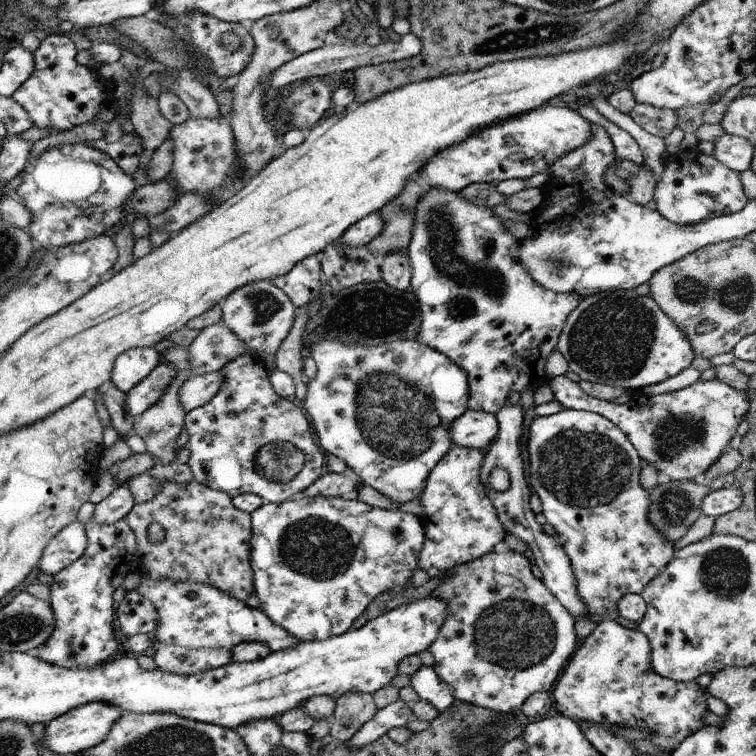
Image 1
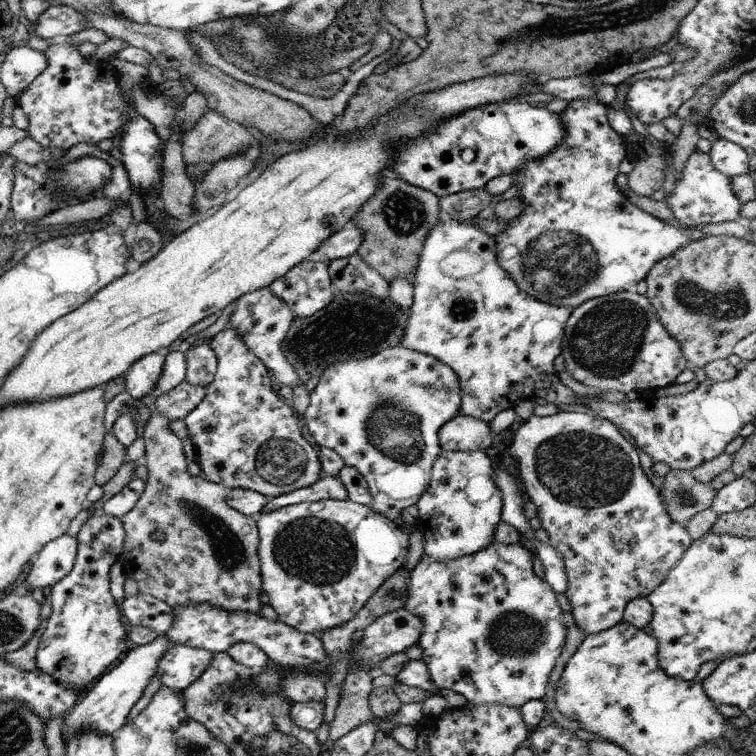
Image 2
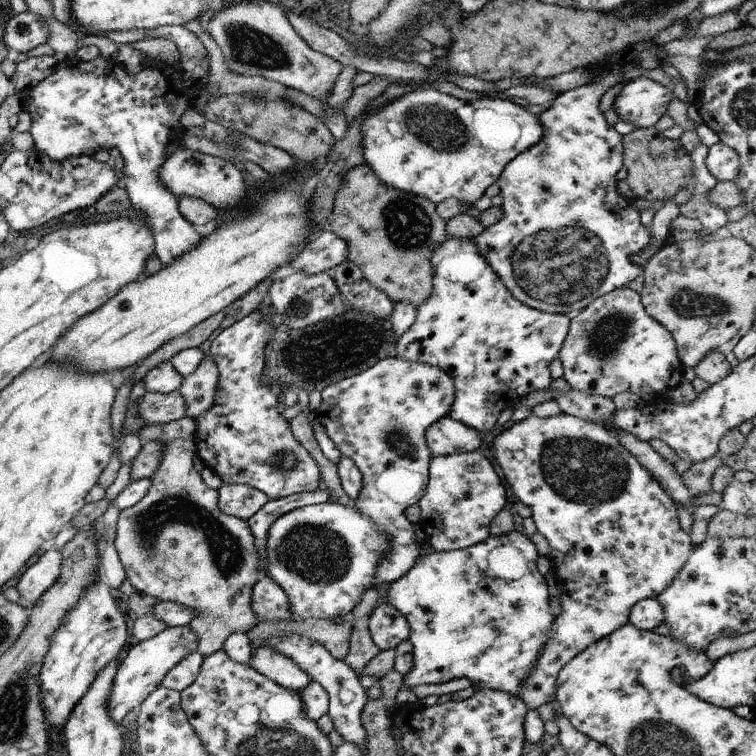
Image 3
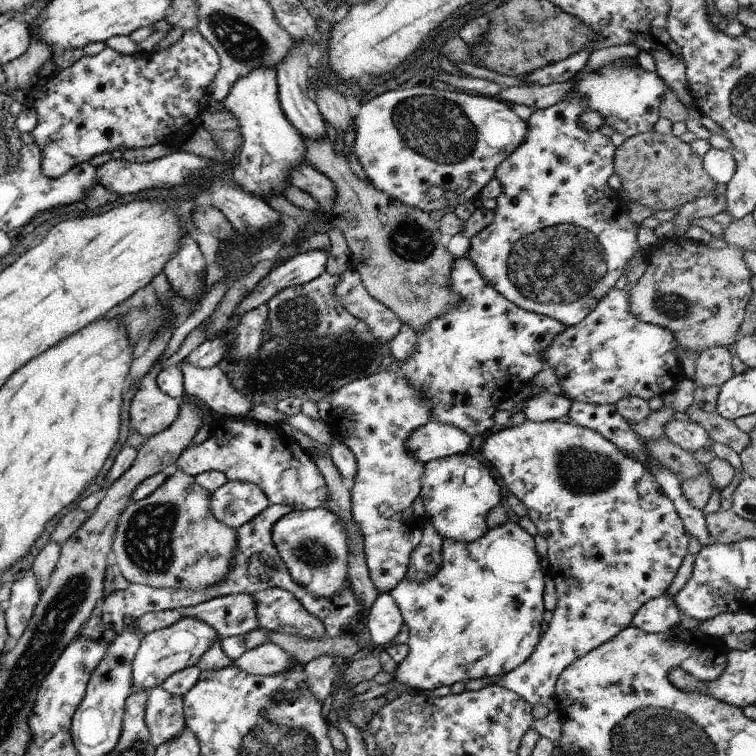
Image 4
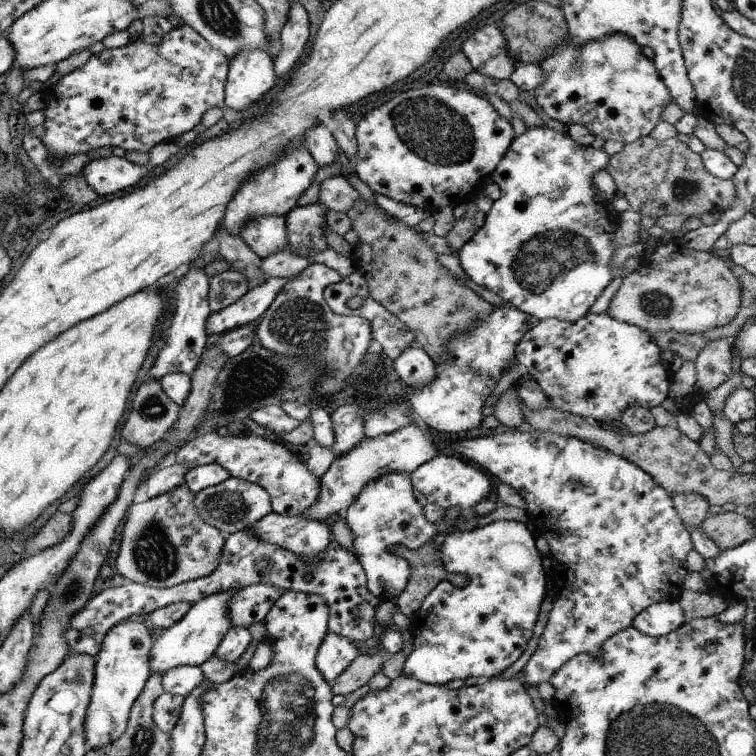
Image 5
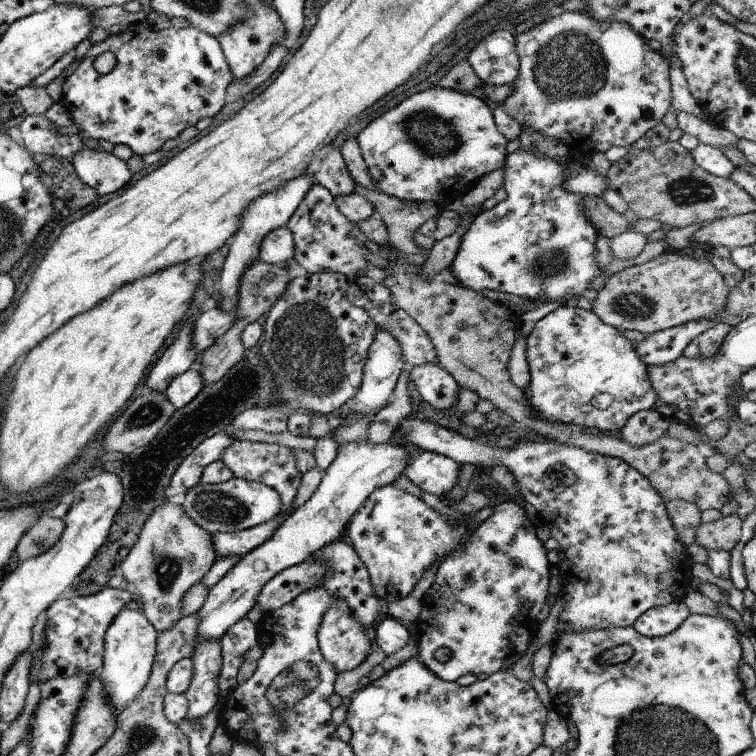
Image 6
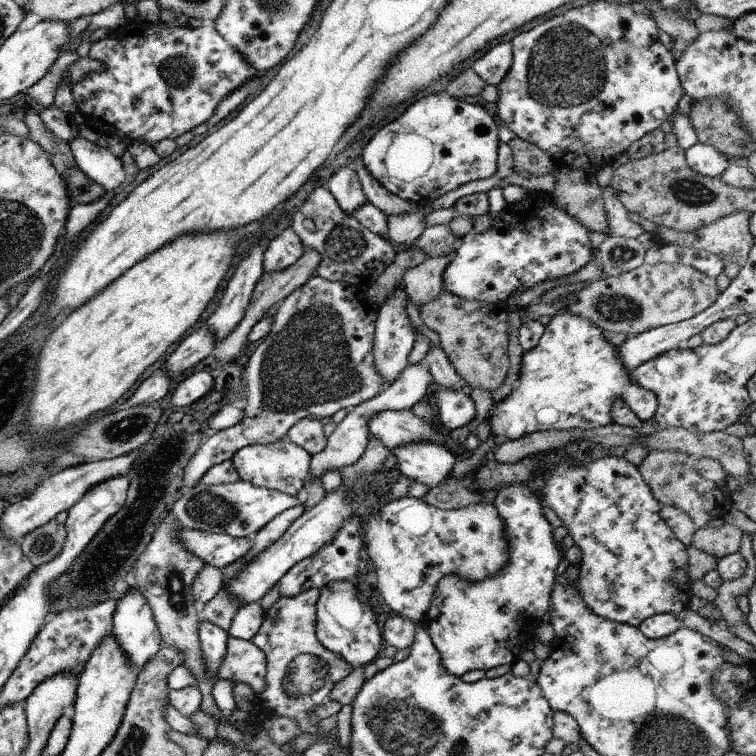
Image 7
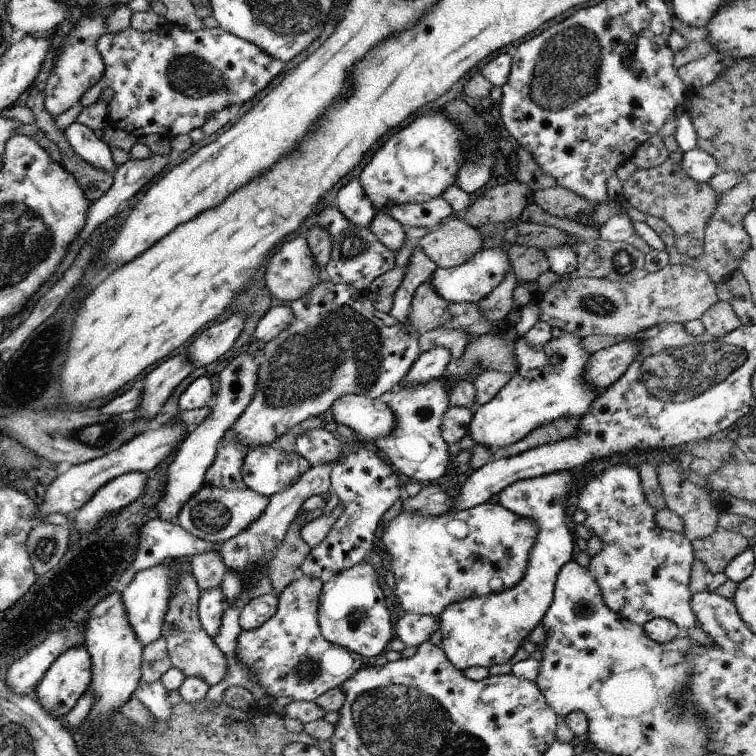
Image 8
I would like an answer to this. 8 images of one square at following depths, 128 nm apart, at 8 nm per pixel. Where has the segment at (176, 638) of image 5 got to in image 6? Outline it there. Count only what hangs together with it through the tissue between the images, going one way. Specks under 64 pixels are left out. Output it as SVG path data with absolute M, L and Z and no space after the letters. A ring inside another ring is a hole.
M366 438L361 439L360 441L354 443L344 443L338 448L337 454L335 455L334 461L325 469L325 472L322 474L321 480L317 485L317 488L313 491L313 494L308 498L307 502L304 502L300 507L297 507L277 528L273 531L273 534L262 542L259 546L256 546L253 550L244 554L227 572L208 590L207 596L205 597L204 603L201 605L201 608L198 610L197 614L200 618L198 627L196 628L196 640L194 641L194 646L199 641L206 641L207 639L219 639L220 636L224 633L224 630L227 630L227 627L230 627L234 622L237 622L237 619L245 617L249 609L251 609L256 604L257 595L261 592L261 589L265 586L265 583L272 577L275 576L278 572L281 572L283 569L289 568L290 566L296 565L297 563L303 562L310 558L310 556L322 547L330 545L333 541L340 540L344 537L344 530L350 521L351 515L367 500L367 497L378 488L389 486L391 483L397 479L399 474L404 471L405 465L408 463L407 460L410 460L410 456L405 454L405 444L399 442L398 439L390 440L385 444L371 444Z

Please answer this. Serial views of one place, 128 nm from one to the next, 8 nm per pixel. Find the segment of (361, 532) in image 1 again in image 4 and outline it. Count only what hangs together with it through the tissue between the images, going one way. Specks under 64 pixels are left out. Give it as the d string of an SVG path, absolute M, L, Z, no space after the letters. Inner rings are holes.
M322 506L306 511L286 512L270 528L270 539L291 578L316 597L329 597L347 584L348 542L342 522Z

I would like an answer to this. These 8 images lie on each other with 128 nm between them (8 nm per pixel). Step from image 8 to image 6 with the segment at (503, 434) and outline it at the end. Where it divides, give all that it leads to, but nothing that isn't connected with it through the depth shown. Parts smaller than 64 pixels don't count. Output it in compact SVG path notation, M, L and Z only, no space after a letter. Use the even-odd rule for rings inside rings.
M572 304L557 307L534 323L526 338L526 361L530 379L524 388L524 400L535 417L550 423L615 434L633 413L652 409L656 401L646 365L635 354L634 346L616 328L603 324L593 312Z

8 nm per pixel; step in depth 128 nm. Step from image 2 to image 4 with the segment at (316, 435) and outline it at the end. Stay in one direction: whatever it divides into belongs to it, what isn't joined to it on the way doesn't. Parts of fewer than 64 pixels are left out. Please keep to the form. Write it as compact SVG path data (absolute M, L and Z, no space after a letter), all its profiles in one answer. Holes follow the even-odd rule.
M379 371L347 383L332 392L327 402L330 403L330 417L326 424L334 432L333 435L347 445L356 460L356 473L349 484L350 513L362 536L368 577L379 595L388 593L404 579L411 550L417 546L422 535L411 504L419 496L423 463L404 448L404 442L416 428L428 421L430 407L428 401L423 401L419 393L409 388L399 372L393 371Z

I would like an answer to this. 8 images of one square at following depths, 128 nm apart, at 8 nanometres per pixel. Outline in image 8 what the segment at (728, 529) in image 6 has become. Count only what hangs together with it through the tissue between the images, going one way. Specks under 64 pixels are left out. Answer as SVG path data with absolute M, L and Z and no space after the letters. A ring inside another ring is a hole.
M713 530L707 538L690 541L692 556L707 566L710 575L722 572L731 558L748 549L747 540L737 532Z

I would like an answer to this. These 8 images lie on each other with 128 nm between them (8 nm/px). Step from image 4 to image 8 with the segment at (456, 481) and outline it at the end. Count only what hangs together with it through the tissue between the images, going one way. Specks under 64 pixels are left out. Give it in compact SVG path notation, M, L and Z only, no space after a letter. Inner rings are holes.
M441 376L416 385L397 384L386 402L393 415L394 425L386 435L379 435L369 444L387 456L395 471L407 478L413 478L419 484L427 484L443 476L451 458L448 444L440 435L440 418L449 408L445 380L445 376Z

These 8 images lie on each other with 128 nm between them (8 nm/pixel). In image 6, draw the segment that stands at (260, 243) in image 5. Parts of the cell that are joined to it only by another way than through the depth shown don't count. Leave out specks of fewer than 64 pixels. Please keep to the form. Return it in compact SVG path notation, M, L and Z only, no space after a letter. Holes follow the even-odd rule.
M279 227L266 234L261 241L258 259L270 265L283 265L294 256L294 240L289 229Z

